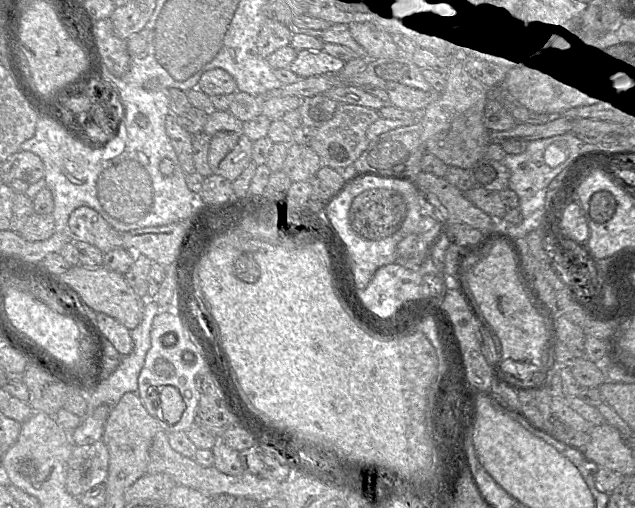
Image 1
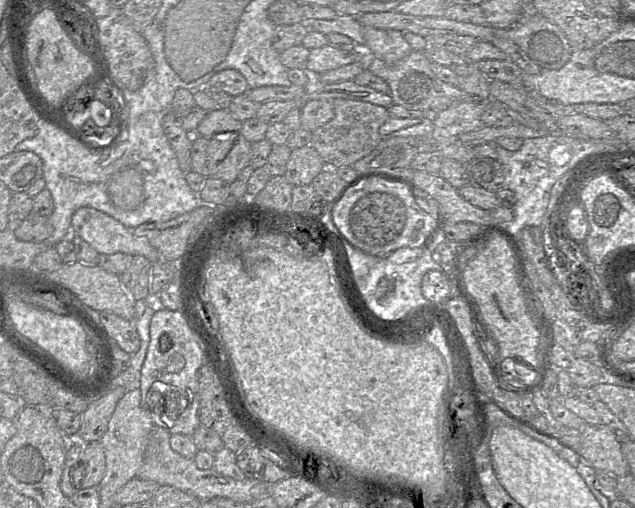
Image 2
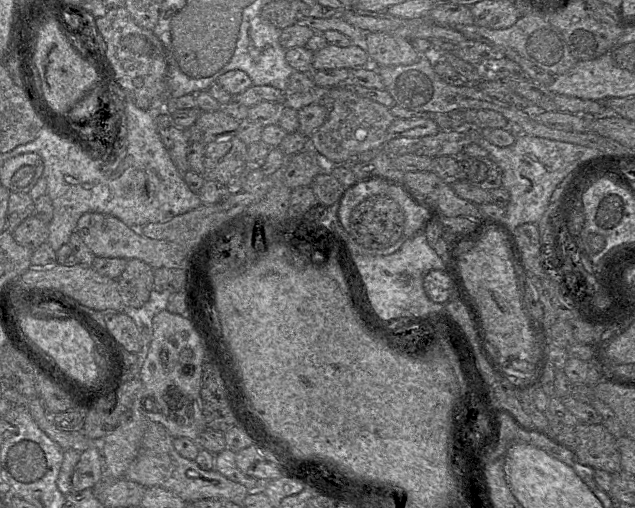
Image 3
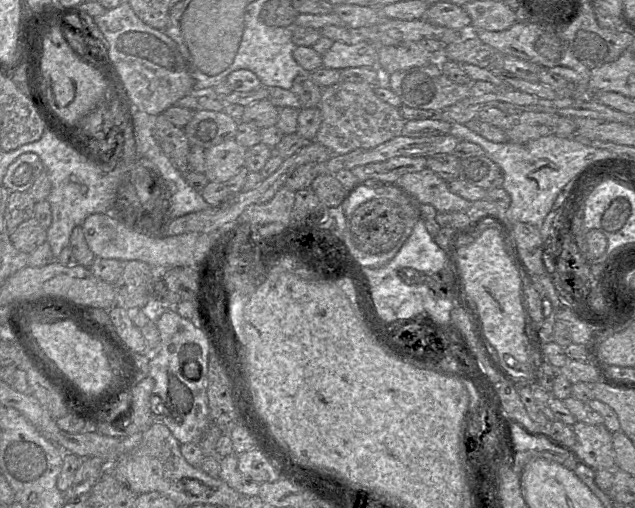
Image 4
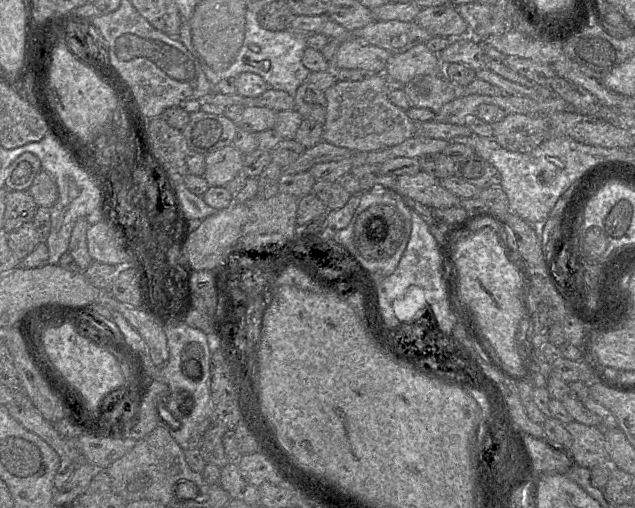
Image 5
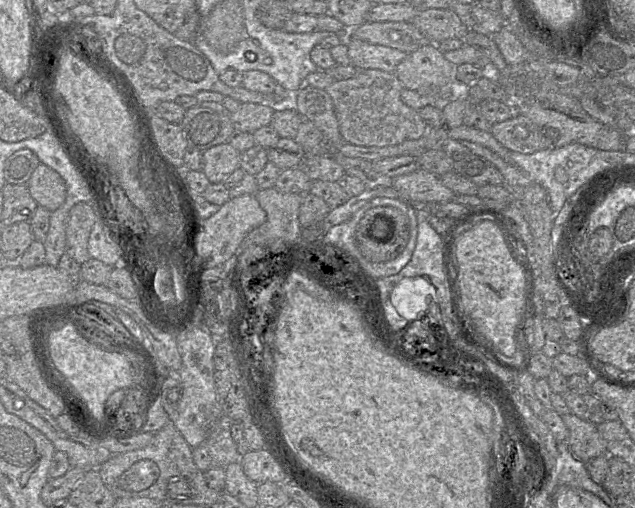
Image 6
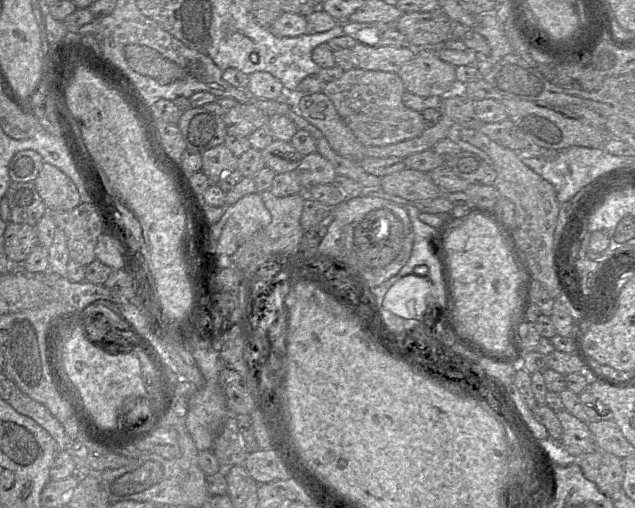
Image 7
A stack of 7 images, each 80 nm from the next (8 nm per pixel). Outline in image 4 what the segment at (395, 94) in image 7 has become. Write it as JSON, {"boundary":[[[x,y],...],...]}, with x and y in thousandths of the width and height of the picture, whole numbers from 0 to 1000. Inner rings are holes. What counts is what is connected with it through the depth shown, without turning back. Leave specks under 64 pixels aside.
{"boundary":[[[575,161],[532,163],[507,173],[502,205],[506,244],[498,264],[499,281],[523,303],[546,303],[561,293],[586,293],[633,264],[639,236],[628,215],[595,193],[589,169]]]}

